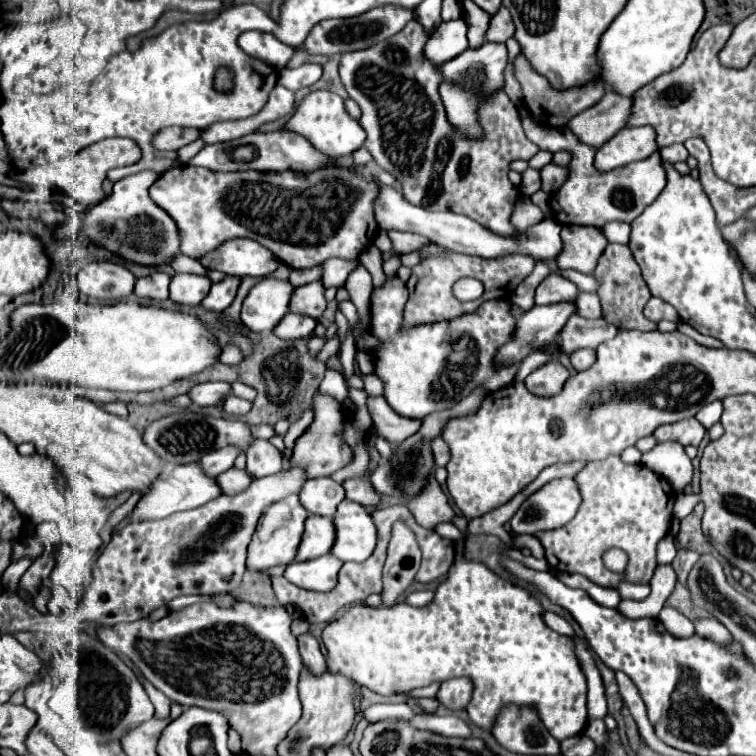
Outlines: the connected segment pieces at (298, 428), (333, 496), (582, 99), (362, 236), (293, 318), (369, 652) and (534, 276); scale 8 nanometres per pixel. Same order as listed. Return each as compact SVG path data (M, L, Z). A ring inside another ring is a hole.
M310 408L306 410L301 418L290 427L290 431L286 433L286 437L284 437L284 441L286 441L286 447L288 447L288 451L286 451L286 461L288 461L288 457L290 457L290 449L292 449L292 445L294 445L294 441L305 432L308 426L312 423L314 418L314 412Z
M330 477L308 479L300 491L300 503L310 515L332 517L338 503L344 499L344 489Z
M518 55L516 57L516 63L514 63L514 73L516 73L516 79L520 81L522 85L522 93L524 93L524 103L526 107L532 111L532 115L536 119L540 119L540 123L548 123L552 127L562 127L566 125L566 121L570 121L574 115L582 113L584 109L596 105L602 95L604 95L604 87L602 87L602 81L600 79L594 79L592 83L584 85L584 87L574 87L574 89L568 89L568 91L556 91L556 89L550 89L548 87L548 81L542 77L542 75L536 75L536 71L532 71L528 67L528 61L524 59L524 55Z
M180 165L180 167L170 167L168 171L164 171L158 181L150 187L150 199L162 207L174 221L180 233L180 249L184 255L194 257L194 259L202 259L208 251L214 251L216 247L220 247L220 243L226 243L228 239L236 239L236 237L250 237L254 241L258 241L260 245L264 245L266 249L270 249L282 263L286 263L292 269L310 269L314 265L322 265L326 259L332 257L342 257L342 259L356 259L360 257L360 253L374 241L374 235L378 233L378 223L374 217L374 201L378 197L378 181L374 175L370 173L362 173L356 167L322 167L316 171L310 171L308 175L304 173L294 173L294 171L284 171L284 173L256 173L256 171L246 171L246 173L212 173L208 169L198 169L194 165Z
M288 313L288 315L284 315L284 319L278 323L278 327L274 329L274 333L280 335L280 339L308 337L308 335L312 335L316 323L318 323L318 321L312 319L312 317L308 317L308 315Z
M456 555L448 577L438 585L430 605L412 607L408 603L398 603L388 611L384 611L384 607L354 605L340 619L324 627L322 641L328 651L328 671L344 675L378 695L400 695L434 681L446 681L448 677L468 677L474 683L474 695L466 707L470 723L490 729L502 705L534 705L552 737L562 741L582 733L586 727L586 677L574 655L574 643L552 631L544 623L542 613L538 597L528 589L502 579L482 561Z
M538 261L536 267L534 267L534 271L518 285L518 289L514 291L514 295L510 297L512 303L518 305L518 307L524 309L524 311L532 309L532 307L534 307L534 291L536 291L536 287L538 287L538 283L548 275L548 271L550 271L548 263Z

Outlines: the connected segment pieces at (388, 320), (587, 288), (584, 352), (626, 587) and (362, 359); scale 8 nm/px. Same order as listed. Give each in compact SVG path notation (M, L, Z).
M394 277L384 283L384 287L372 291L370 311L372 311L372 325L370 331L382 341L382 347L374 351L376 357L376 375L384 381L384 397L388 399L390 407L408 419L424 419L434 411L444 411L464 399L474 387L482 385L488 391L498 391L512 383L518 367L510 365L500 371L494 369L494 355L500 345L508 343L512 331L516 327L516 315L510 311L508 303L502 299L494 299L482 303L480 309L472 315L464 315L464 319L454 319L452 323L432 323L428 327L412 327L412 331L402 327L402 311L408 299L406 285Z
M554 269L554 273L562 275L568 281L574 281L578 289L582 292L596 292L598 289L598 281L594 275L584 275L578 271L562 271L562 269Z
M578 349L570 355L570 361L576 371L584 371L596 361L596 351L594 349Z
M623 581L618 585L618 591L622 599L643 600L650 595L650 585Z
M358 351L356 353L356 359L358 359L358 371L362 373L362 375L370 375L370 373L374 373L374 359L370 357L370 353L364 353L364 351Z

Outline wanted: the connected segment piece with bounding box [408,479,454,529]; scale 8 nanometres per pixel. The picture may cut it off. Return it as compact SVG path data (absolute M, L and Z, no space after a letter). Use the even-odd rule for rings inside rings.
M436 479L428 481L424 495L420 495L412 503L408 503L408 509L416 517L416 523L426 529L434 529L438 523L450 521L454 517L454 511L448 505L448 499L442 493Z

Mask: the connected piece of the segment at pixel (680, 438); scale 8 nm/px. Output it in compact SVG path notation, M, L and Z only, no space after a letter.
M688 417L676 423L668 423L668 425L660 425L654 431L654 437L658 441L678 441L680 445L700 445L702 437L706 433L706 427L696 419L696 417Z

